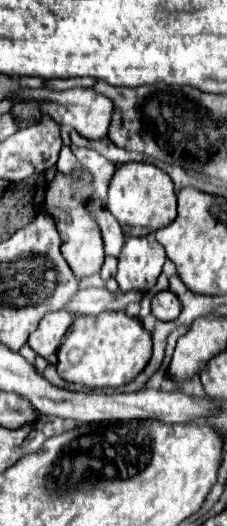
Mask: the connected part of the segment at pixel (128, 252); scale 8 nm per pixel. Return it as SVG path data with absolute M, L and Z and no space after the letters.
M126 238L118 260L116 282L122 292L150 292L162 272L162 264L166 260L164 248L150 246L146 238Z

